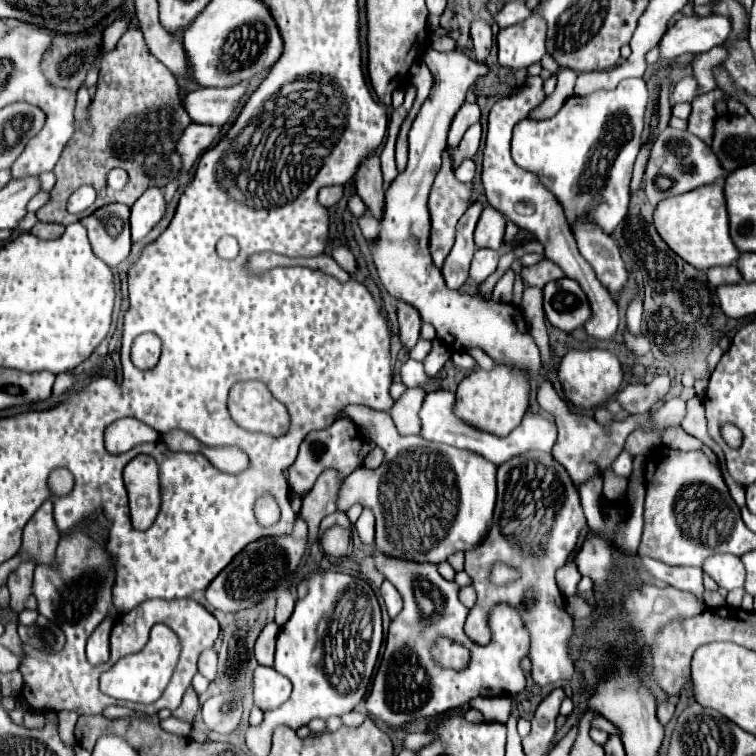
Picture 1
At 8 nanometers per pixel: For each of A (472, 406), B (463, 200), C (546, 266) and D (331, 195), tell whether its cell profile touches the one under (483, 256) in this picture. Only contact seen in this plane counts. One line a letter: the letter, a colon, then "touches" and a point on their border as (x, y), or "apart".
A: apart
B: apart
C: apart
D: apart

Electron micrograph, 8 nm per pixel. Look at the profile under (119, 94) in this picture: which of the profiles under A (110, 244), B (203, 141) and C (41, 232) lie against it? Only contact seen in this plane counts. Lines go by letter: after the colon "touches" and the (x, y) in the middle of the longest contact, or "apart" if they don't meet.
A: touches (103, 206)
B: touches (175, 146)
C: touches (51, 223)

